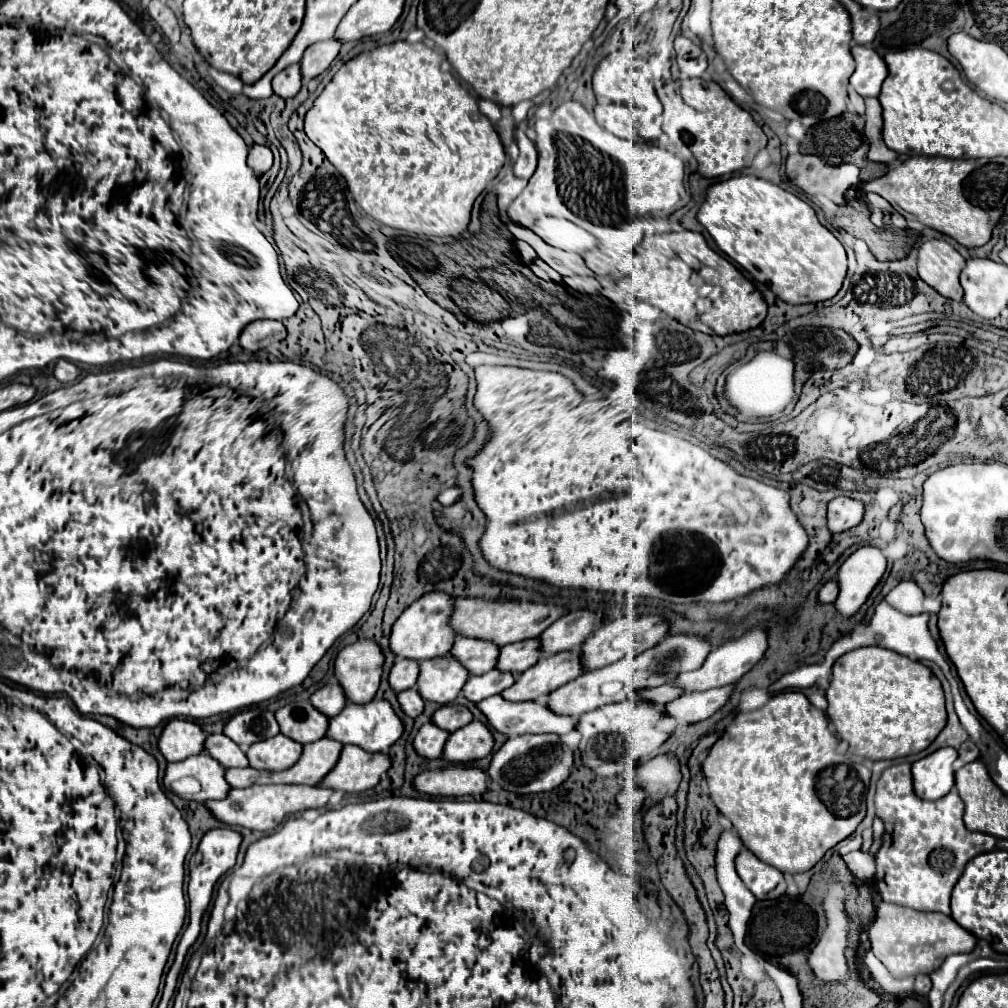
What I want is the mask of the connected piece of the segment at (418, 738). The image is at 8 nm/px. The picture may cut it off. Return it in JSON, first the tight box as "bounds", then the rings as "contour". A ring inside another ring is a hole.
{"bounds":[412,722,448,760],"contour":[[[428,722],[428,724],[424,724],[424,726],[418,730],[418,734],[414,736],[412,746],[414,746],[414,750],[416,750],[422,758],[432,760],[432,758],[438,758],[438,756],[442,754],[446,738],[448,738],[448,732],[440,730],[440,728],[434,726],[432,722]]]}

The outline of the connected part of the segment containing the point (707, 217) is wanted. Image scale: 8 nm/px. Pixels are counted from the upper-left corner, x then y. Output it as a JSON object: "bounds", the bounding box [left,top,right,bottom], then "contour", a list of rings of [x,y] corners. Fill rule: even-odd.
{"bounds":[698,176,848,304],"contour":[[[732,176],[712,184],[706,192],[704,204],[698,210],[698,222],[710,232],[718,248],[728,258],[740,264],[755,281],[770,286],[770,290],[788,304],[816,304],[830,300],[842,288],[848,270],[844,246],[826,226],[820,224],[816,212],[804,200],[768,180],[756,176]]]}

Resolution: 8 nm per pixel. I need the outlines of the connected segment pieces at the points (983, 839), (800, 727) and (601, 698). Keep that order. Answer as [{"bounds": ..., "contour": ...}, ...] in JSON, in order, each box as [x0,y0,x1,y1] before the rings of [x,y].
[{"bounds":[876,764,996,914],"contour":[[[896,764],[882,772],[876,788],[876,814],[884,820],[884,836],[882,846],[876,852],[876,886],[882,894],[884,902],[894,902],[900,906],[908,906],[924,912],[942,912],[950,914],[950,892],[958,878],[964,872],[968,860],[978,856],[980,852],[990,852],[996,848],[996,838],[982,832],[970,832],[962,822],[964,802],[956,790],[950,790],[944,798],[936,802],[920,800],[912,788],[910,764]]]},{"bounds":[702,692,868,874],"contour":[[[780,692],[758,710],[738,712],[724,736],[708,750],[702,772],[710,788],[710,798],[732,822],[744,846],[762,862],[790,874],[806,872],[830,848],[850,836],[866,816],[868,780],[862,782],[860,774],[850,766],[834,766],[844,762],[836,752],[836,746],[838,740],[828,730],[828,718],[822,710],[814,708],[802,692]]]},{"bounds":[546,634,712,718],"contour":[[[684,634],[668,636],[664,642],[660,642],[658,646],[642,652],[636,658],[622,658],[622,660],[618,660],[614,664],[608,664],[604,668],[598,668],[598,670],[592,670],[588,674],[584,672],[584,674],[576,676],[566,686],[560,686],[554,692],[550,692],[546,704],[554,714],[578,718],[578,716],[582,716],[582,714],[586,714],[590,710],[600,708],[600,706],[622,702],[634,690],[672,684],[676,674],[700,668],[710,650],[712,650],[710,642],[706,642],[700,636],[684,636]]]}]

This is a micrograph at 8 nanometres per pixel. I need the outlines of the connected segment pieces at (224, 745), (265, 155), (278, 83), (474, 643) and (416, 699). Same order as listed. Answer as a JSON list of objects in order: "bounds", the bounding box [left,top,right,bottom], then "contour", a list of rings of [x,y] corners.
[{"bounds":[204,734,248,768],"contour":[[[210,734],[204,742],[204,752],[220,762],[224,768],[246,768],[248,758],[242,748],[224,734]]]},{"bounds":[248,144,272,174],"contour":[[[254,144],[250,148],[250,154],[248,154],[248,166],[256,172],[256,174],[264,174],[270,170],[272,166],[272,152],[268,146],[258,146]]]},{"bounds":[272,64,302,98],"contour":[[[300,64],[288,66],[286,70],[282,70],[280,74],[276,74],[272,78],[272,90],[274,94],[278,94],[280,98],[292,98],[298,94],[302,86],[302,76],[300,76]]]},{"bounds":[452,638,500,674],"contour":[[[456,638],[452,644],[452,656],[466,666],[470,674],[486,674],[496,666],[500,648],[492,642],[480,642],[476,638]]]},{"bounds":[398,688,424,718],"contour":[[[414,688],[400,692],[398,694],[398,704],[400,704],[400,710],[410,718],[416,718],[424,710],[424,700],[420,698],[420,694]]]}]

